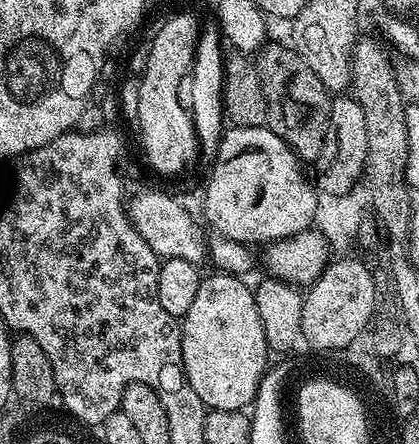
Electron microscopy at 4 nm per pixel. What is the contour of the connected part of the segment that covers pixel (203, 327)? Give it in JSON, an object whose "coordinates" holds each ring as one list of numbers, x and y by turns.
{"coordinates":[[213,271,202,280,191,308,179,321,185,374,195,395,203,399,208,410,248,410,267,370,265,360,271,357,253,289,245,283,232,273]]}

